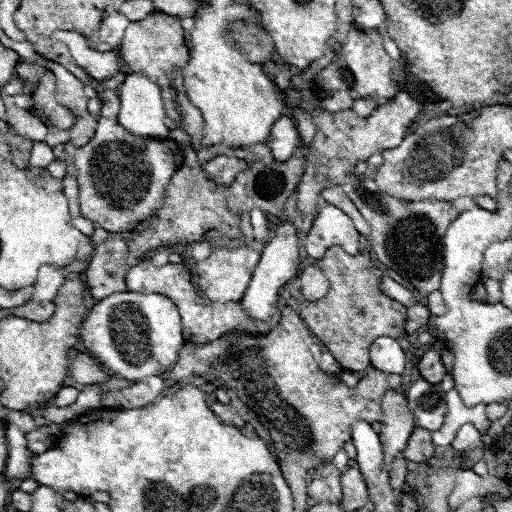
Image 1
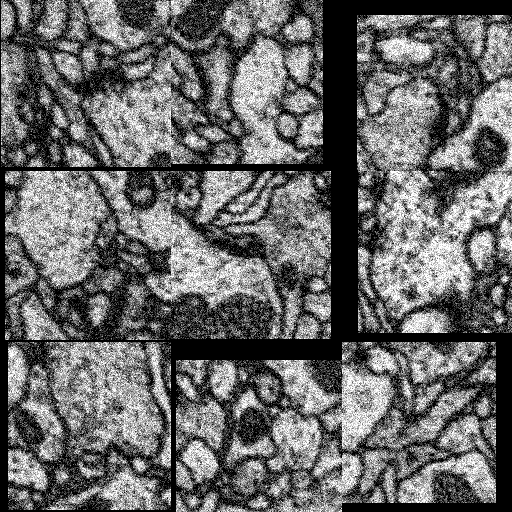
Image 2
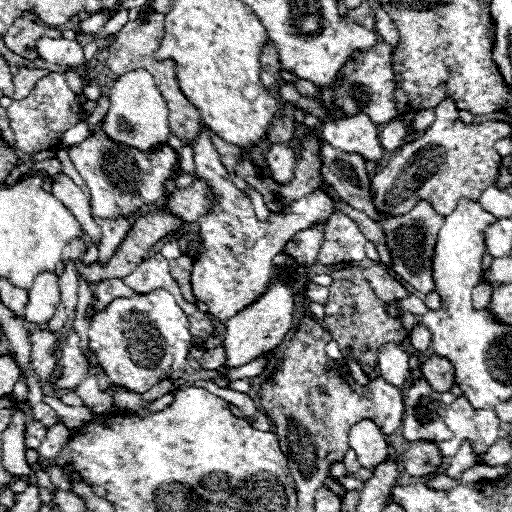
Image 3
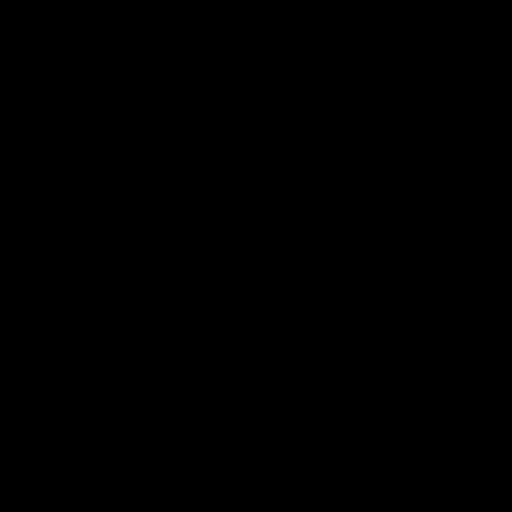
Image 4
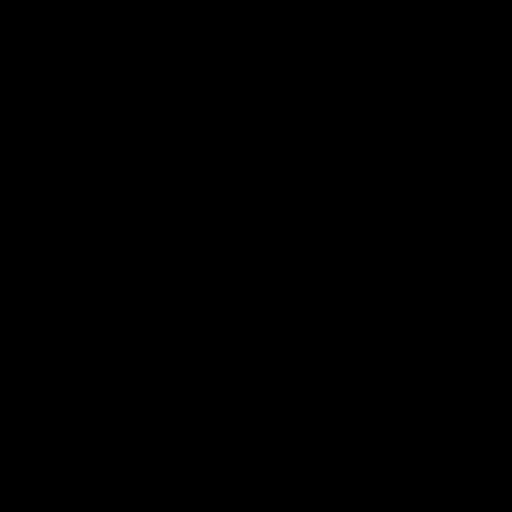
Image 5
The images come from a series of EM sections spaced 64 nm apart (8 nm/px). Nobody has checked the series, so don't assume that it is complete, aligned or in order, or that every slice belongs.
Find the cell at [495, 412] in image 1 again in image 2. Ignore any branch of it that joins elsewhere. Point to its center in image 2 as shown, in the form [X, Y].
[333, 422]

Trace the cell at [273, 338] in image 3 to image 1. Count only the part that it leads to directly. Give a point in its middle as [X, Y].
[281, 260]

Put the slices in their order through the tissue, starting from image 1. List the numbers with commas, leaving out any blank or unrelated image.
1, 3, 2

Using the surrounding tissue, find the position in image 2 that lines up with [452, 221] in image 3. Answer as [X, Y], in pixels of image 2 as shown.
[251, 55]

